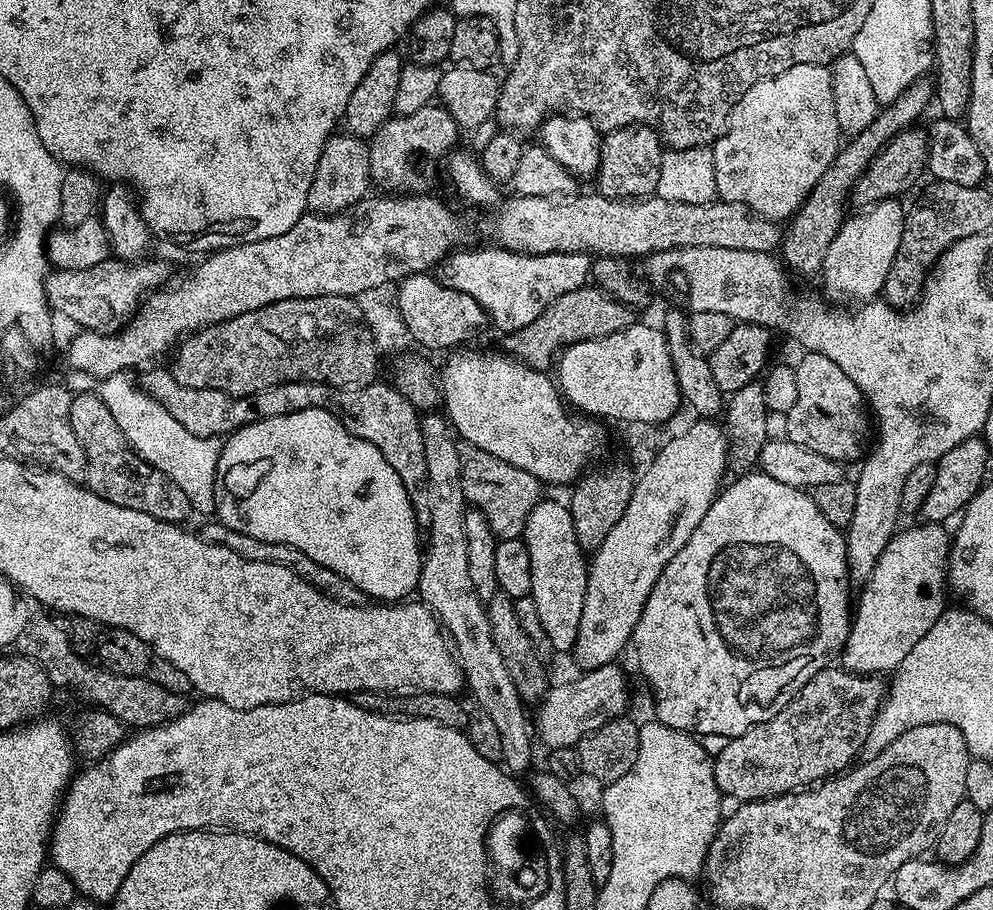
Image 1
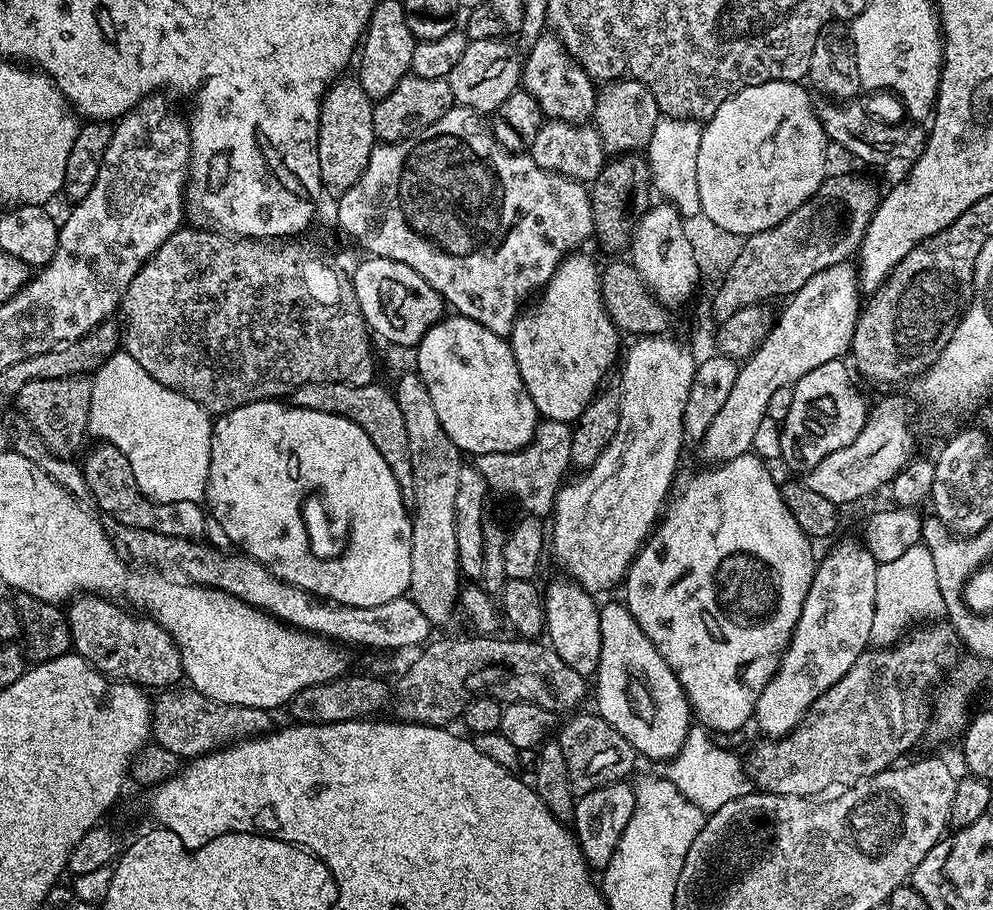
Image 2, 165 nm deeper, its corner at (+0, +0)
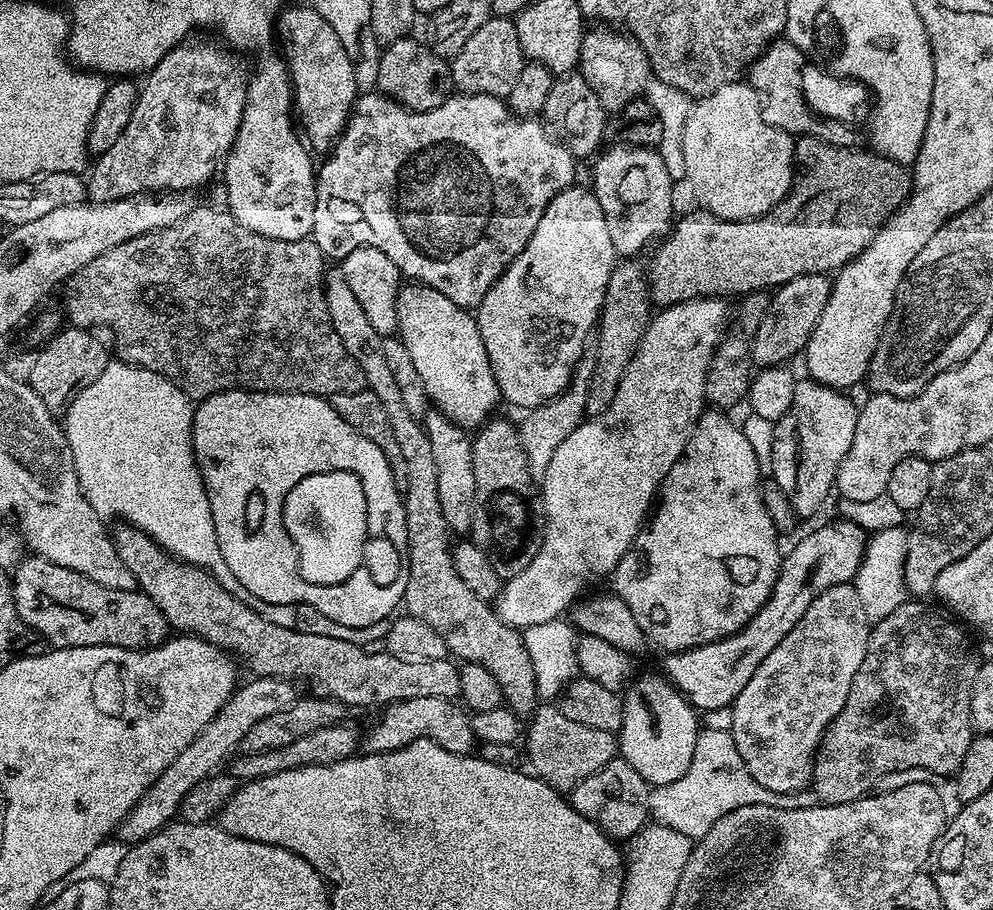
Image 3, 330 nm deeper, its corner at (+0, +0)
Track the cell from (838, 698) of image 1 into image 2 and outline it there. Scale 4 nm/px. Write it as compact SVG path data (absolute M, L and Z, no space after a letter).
M947 622L917 623L906 638L891 647L869 647L845 676L812 703L796 729L786 736L765 739L765 744L758 745L752 757L747 757L746 767L753 785L760 792L816 798L835 784L852 786L857 780L893 767L901 759L899 756L910 751L929 731L934 700L931 695L928 697L928 688L935 689L957 667L960 652L960 635Z

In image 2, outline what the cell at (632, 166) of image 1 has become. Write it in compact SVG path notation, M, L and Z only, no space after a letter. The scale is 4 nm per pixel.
M625 78L605 83L596 93L594 127L608 154L636 154L647 149L662 113L652 89L640 80Z

